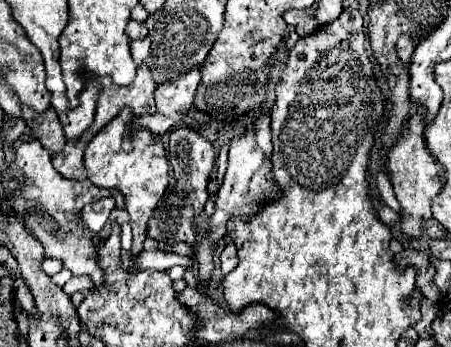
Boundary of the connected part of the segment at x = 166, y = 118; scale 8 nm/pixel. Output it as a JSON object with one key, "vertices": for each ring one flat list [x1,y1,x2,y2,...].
{"vertices":[[193,68,185,78,177,78,173,82,165,82,155,88,155,114,139,116,133,130,149,130,153,136,163,136,177,128,183,122,183,116,189,112,193,104,195,90,199,86,201,68]]}

